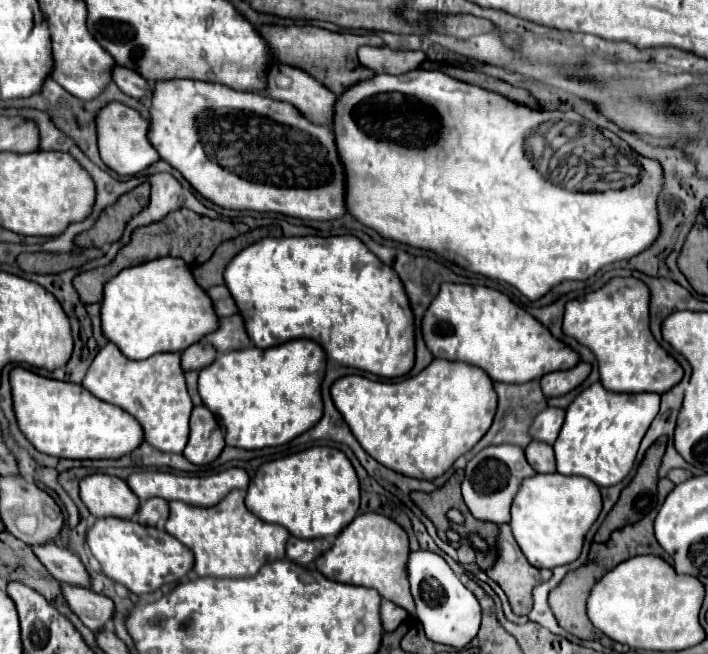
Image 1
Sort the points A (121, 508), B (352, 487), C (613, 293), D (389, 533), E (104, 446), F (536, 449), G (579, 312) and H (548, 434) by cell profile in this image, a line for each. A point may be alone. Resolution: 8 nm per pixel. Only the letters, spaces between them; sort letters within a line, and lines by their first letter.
A
B
C G
D
E
F
H

